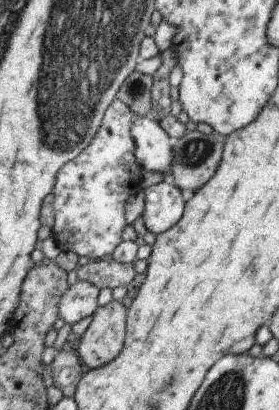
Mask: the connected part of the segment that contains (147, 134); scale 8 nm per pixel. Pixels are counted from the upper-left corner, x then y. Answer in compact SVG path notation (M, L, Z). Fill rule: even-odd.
M153 115L135 116L129 129L137 163L144 172L154 172L170 178L173 164L173 140L159 126Z

